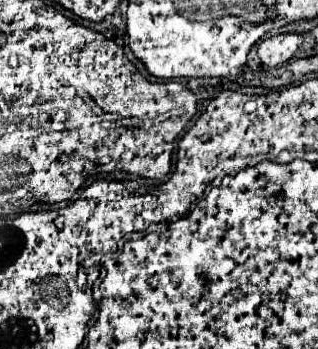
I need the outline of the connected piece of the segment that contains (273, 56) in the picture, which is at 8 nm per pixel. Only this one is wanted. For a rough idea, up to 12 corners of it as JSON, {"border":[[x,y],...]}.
{"border":[[288,33],[258,43],[264,65],[280,67],[290,61],[302,35]]}

